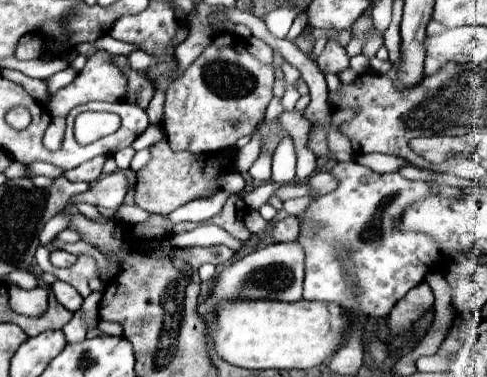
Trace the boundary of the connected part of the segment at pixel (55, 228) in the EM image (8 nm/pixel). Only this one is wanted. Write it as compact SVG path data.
M57 213L57 215L53 215L53 219L50 219L46 225L39 233L39 243L40 245L49 244L63 229L67 229L71 219L69 219L69 215L65 215L65 213Z

